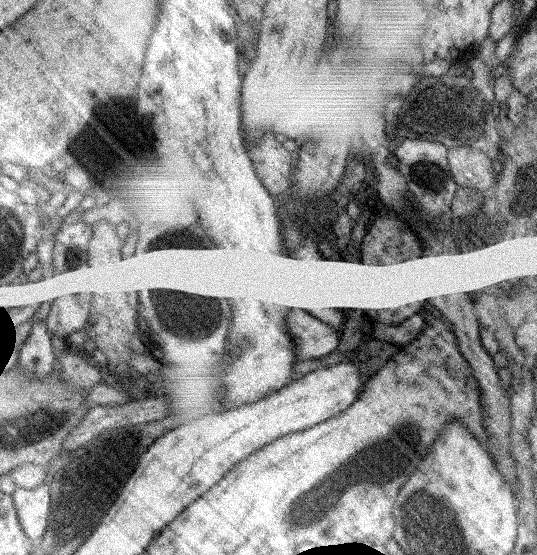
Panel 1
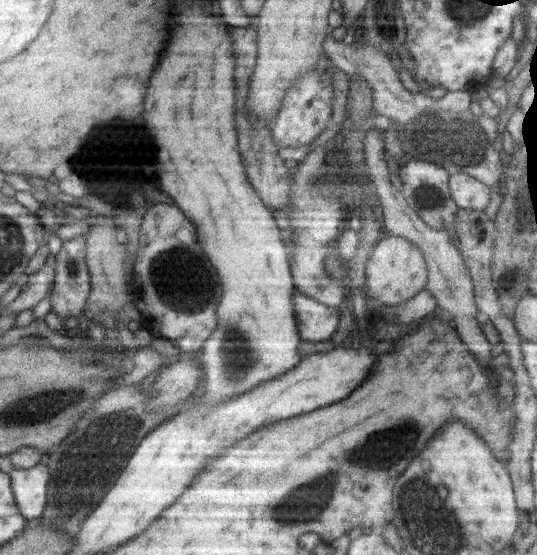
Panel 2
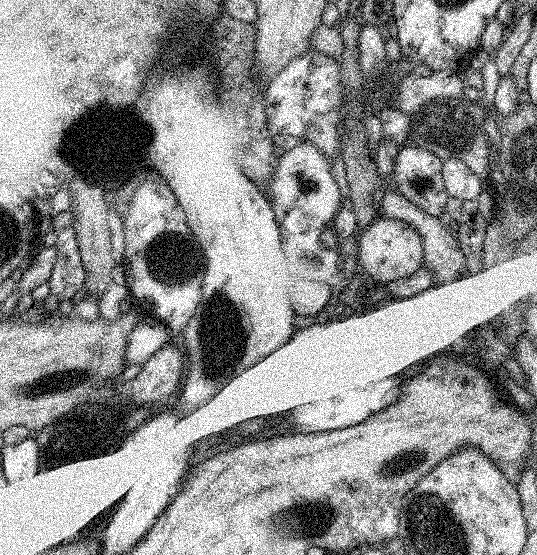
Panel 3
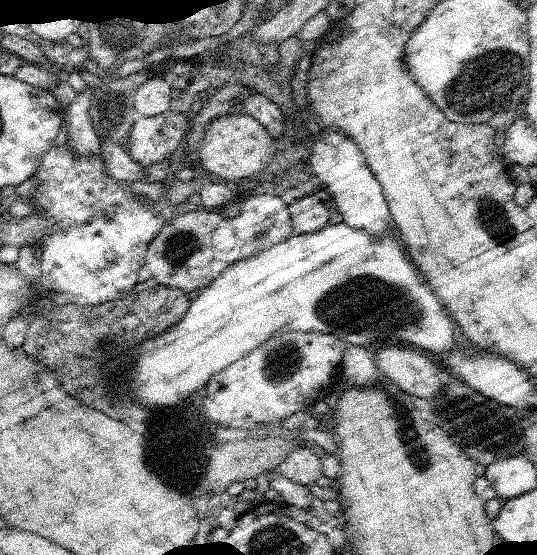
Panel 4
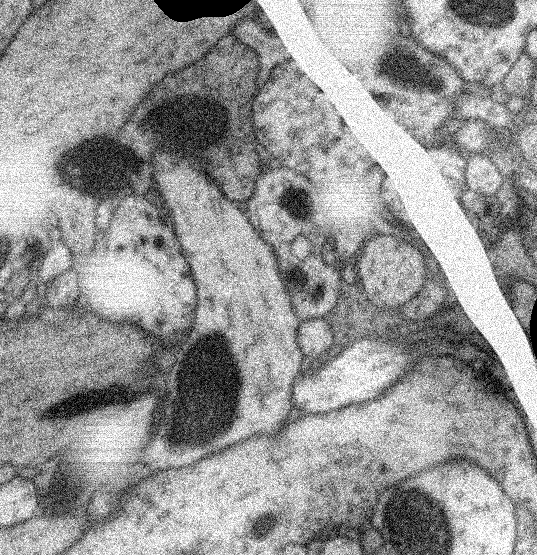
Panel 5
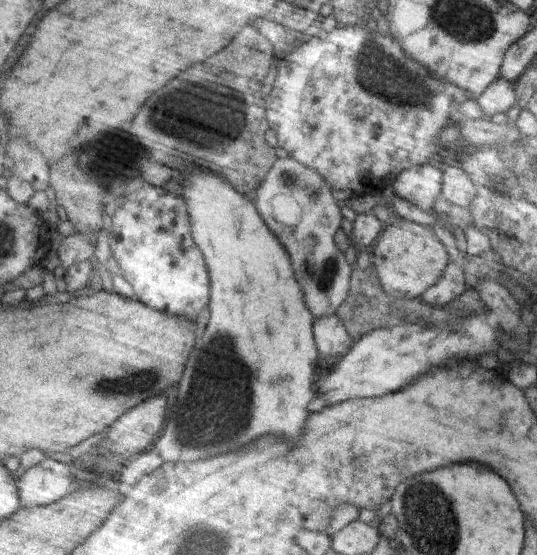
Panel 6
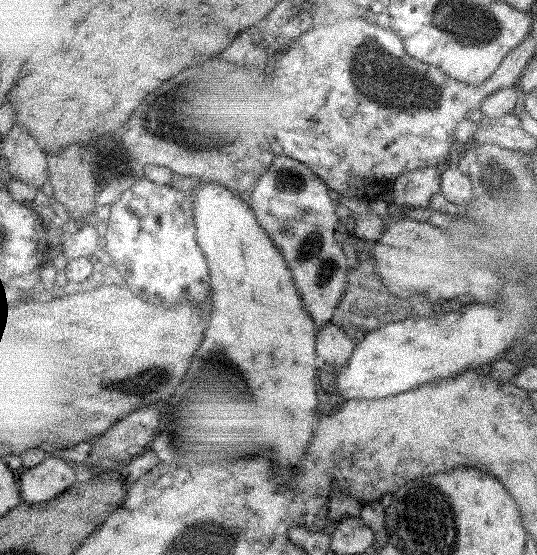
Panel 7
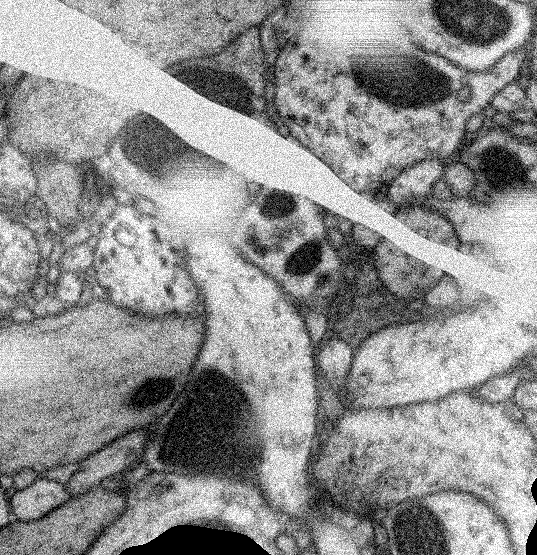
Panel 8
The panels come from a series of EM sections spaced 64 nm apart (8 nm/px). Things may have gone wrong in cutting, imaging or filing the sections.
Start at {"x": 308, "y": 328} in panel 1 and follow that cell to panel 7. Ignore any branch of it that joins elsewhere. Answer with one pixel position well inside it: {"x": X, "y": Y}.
{"x": 334, "y": 347}

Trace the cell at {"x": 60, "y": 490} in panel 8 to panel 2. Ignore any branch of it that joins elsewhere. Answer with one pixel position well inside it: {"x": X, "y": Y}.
{"x": 30, "y": 486}

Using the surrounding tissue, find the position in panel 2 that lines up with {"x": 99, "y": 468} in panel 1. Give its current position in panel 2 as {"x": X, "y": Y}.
{"x": 97, "y": 451}

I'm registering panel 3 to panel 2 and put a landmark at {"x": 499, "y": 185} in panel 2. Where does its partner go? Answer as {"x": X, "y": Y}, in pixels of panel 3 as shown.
{"x": 494, "y": 174}

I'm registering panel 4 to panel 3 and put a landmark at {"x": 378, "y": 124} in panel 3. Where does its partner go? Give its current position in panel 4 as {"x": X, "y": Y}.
{"x": 111, "y": 184}

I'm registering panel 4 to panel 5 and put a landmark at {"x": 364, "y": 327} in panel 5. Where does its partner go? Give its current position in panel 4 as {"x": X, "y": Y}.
{"x": 293, "y": 164}

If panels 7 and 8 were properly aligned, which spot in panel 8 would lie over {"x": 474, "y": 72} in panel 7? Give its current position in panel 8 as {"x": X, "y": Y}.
{"x": 478, "y": 63}

